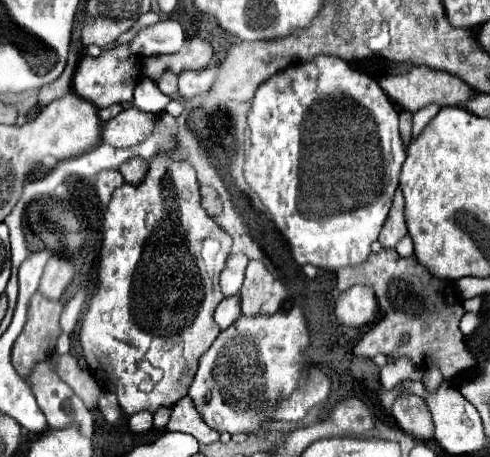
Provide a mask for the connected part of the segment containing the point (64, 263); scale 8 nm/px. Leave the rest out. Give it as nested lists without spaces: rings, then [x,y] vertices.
[[[52,254],[52,258],[48,260],[48,264],[44,268],[42,280],[40,280],[40,292],[46,298],[58,300],[64,294],[66,286],[72,282],[72,278],[74,278],[74,264],[72,264],[72,260]]]

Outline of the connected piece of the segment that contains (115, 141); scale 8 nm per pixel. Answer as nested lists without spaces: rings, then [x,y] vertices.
[[[126,108],[116,118],[108,120],[100,128],[100,144],[128,148],[142,142],[154,128],[154,114],[142,112],[138,108]]]

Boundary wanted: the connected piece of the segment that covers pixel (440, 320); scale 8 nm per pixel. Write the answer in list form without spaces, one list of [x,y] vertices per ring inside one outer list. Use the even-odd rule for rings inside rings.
[[[382,248],[378,254],[370,254],[360,266],[338,270],[338,290],[348,290],[356,284],[364,284],[374,290],[380,306],[380,318],[362,334],[354,346],[354,354],[362,354],[366,358],[376,354],[394,358],[410,356],[416,366],[438,366],[444,378],[452,378],[454,374],[470,368],[470,352],[466,348],[464,334],[458,328],[464,306],[454,282],[432,276],[428,268],[416,260],[416,256],[402,258],[396,250]],[[404,336],[408,336],[408,342],[402,344]]]

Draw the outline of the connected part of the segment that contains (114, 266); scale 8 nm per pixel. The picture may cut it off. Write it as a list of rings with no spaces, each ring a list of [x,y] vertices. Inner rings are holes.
[[[154,154],[140,184],[124,182],[120,190],[112,194],[104,214],[104,242],[98,266],[100,284],[82,318],[80,344],[90,372],[96,374],[98,368],[102,370],[98,382],[104,390],[116,394],[120,408],[128,416],[142,410],[156,412],[160,406],[176,404],[186,396],[198,368],[198,358],[220,334],[212,314],[224,298],[218,286],[218,276],[226,264],[230,246],[232,238],[202,208],[196,172],[186,160],[174,160],[168,154]],[[140,360],[148,360],[164,372],[162,382],[150,392],[140,390]]]

